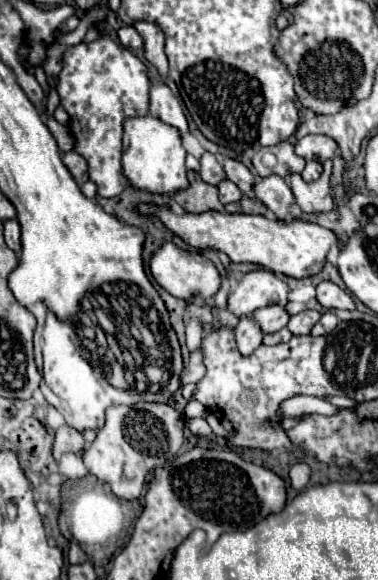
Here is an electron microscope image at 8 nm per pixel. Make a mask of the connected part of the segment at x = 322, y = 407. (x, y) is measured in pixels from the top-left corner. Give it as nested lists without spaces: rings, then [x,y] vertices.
[[[292,396],[288,400],[284,400],[280,406],[278,406],[278,420],[284,420],[284,418],[300,418],[304,414],[336,414],[336,406],[332,406],[330,402],[322,400],[322,398],[316,398],[316,396]]]

